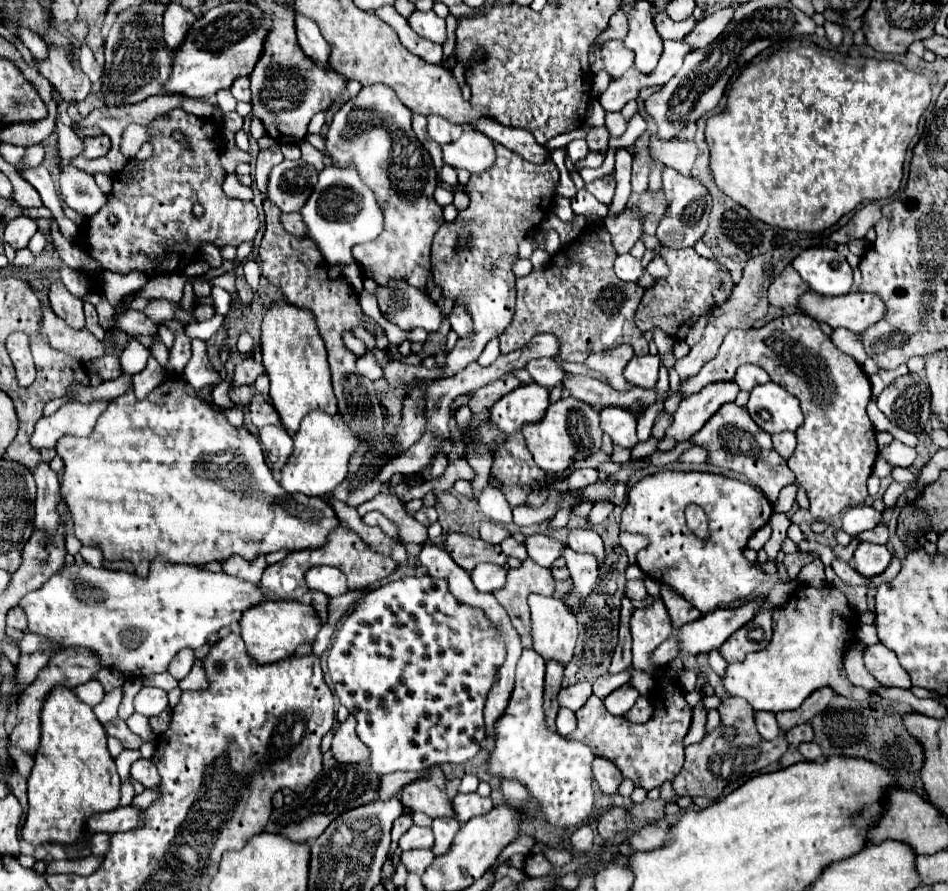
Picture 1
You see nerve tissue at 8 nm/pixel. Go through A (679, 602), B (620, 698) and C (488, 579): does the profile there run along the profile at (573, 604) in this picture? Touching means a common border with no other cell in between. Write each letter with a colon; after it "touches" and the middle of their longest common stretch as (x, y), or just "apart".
A: apart
B: apart
C: apart

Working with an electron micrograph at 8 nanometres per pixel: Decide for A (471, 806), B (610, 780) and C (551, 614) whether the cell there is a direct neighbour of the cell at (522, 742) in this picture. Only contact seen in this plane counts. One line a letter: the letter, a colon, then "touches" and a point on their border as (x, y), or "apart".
A: apart
B: touches (591, 769)
C: touches (538, 655)

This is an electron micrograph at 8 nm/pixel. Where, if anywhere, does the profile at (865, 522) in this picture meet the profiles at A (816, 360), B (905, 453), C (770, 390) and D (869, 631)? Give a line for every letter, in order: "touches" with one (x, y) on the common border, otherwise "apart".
A: touches (854, 506)
B: apart
C: apart
D: apart

